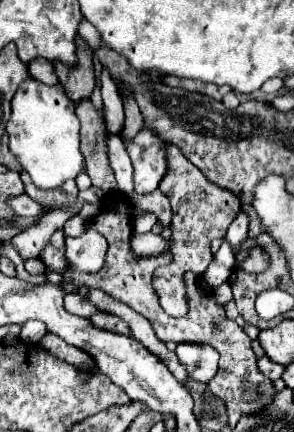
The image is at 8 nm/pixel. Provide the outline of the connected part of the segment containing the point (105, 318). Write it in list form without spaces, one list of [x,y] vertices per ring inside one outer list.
[[[96,311],[96,313],[92,315],[92,325],[98,327],[98,329],[112,331],[112,333],[124,333],[124,335],[130,335],[128,325],[126,325],[122,319],[110,315],[110,313],[100,313],[100,311]]]

